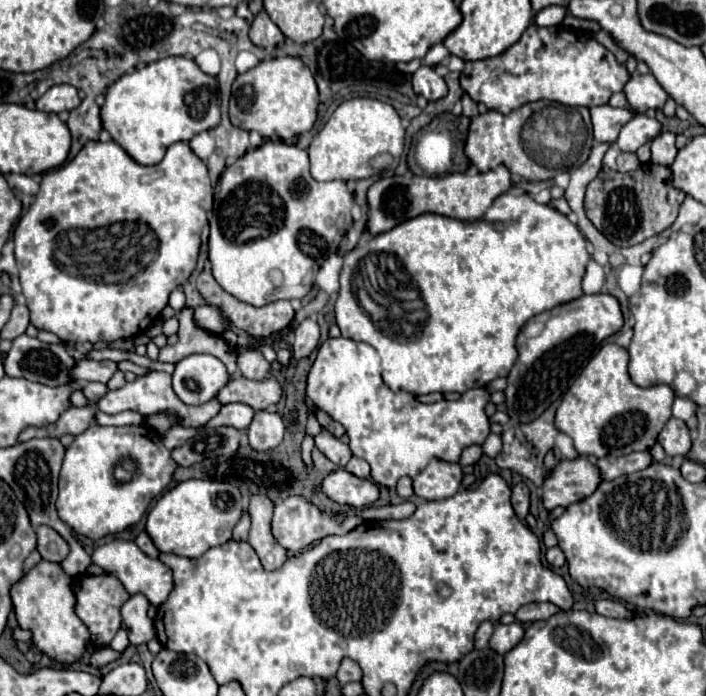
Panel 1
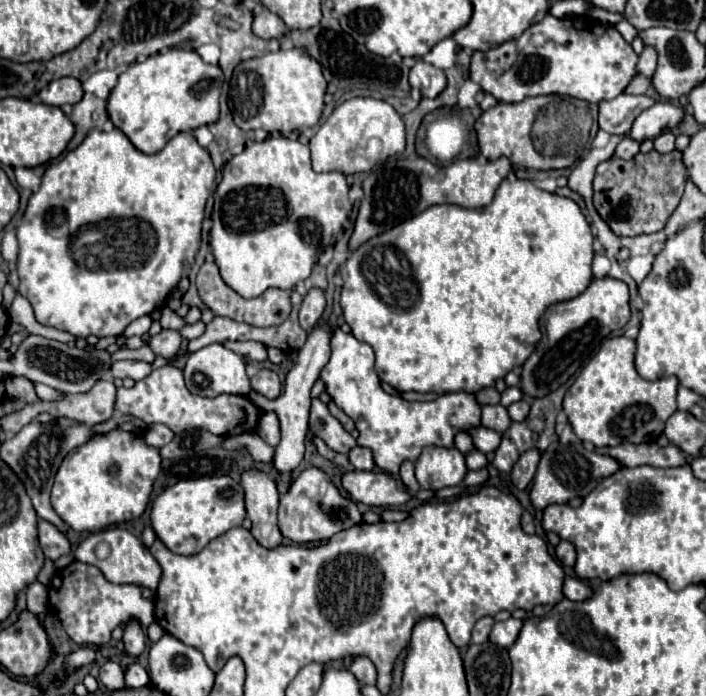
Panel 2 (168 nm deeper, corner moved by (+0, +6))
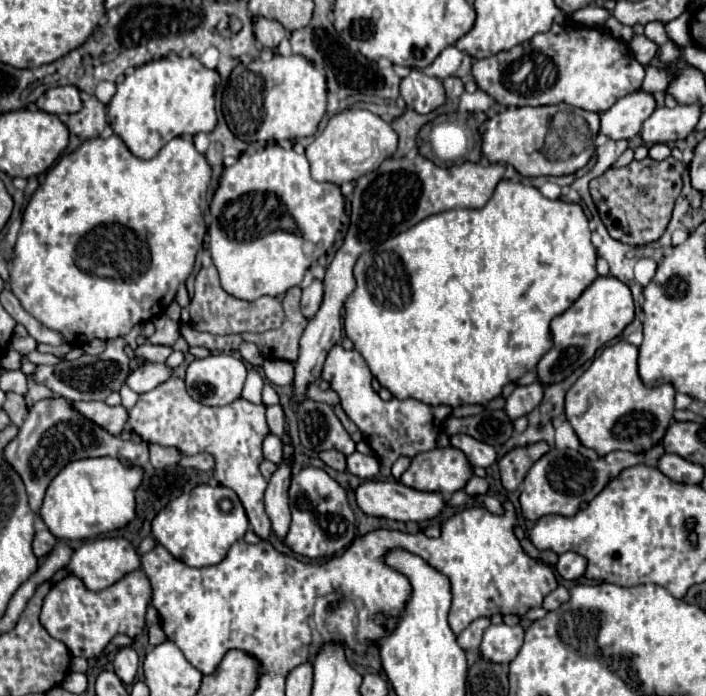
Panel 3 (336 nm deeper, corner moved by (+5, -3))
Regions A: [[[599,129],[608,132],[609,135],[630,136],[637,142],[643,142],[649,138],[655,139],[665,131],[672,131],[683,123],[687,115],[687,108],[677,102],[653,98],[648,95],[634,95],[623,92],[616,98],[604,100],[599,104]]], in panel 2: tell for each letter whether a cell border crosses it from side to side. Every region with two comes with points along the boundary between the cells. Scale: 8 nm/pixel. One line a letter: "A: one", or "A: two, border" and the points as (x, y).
A: two, border (657, 99), (632, 122), (630, 132)

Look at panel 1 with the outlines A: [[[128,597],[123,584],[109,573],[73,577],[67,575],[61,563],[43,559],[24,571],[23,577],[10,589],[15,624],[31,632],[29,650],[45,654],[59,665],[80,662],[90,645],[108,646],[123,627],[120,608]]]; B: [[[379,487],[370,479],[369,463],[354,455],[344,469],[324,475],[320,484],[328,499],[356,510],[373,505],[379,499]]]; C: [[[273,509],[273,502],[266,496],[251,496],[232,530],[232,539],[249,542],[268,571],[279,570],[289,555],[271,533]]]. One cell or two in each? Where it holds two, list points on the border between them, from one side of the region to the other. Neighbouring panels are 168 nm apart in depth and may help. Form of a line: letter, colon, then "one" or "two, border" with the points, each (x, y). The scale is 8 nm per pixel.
A: two, border (74, 577), (72, 586), (75, 594), (75, 614), (86, 625), (90, 644)
B: two, border (344, 469), (358, 477), (369, 479)
C: two, border (245, 507), (250, 517), (250, 526), (245, 538), (246, 540)

